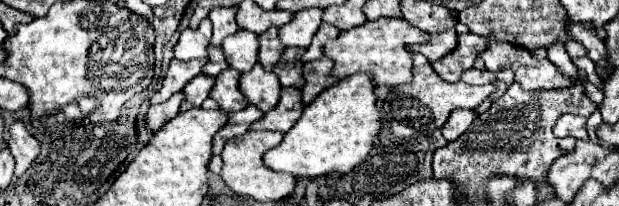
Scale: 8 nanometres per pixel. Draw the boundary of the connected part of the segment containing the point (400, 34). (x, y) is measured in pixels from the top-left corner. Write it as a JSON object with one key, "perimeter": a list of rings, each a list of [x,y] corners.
{"perimeter":[[[380,18],[342,32],[336,40],[324,46],[324,54],[334,60],[332,76],[346,78],[356,72],[370,72],[376,76],[376,84],[398,86],[412,80],[412,54],[406,50],[408,42],[428,42],[428,32],[408,24],[404,18]]]}

